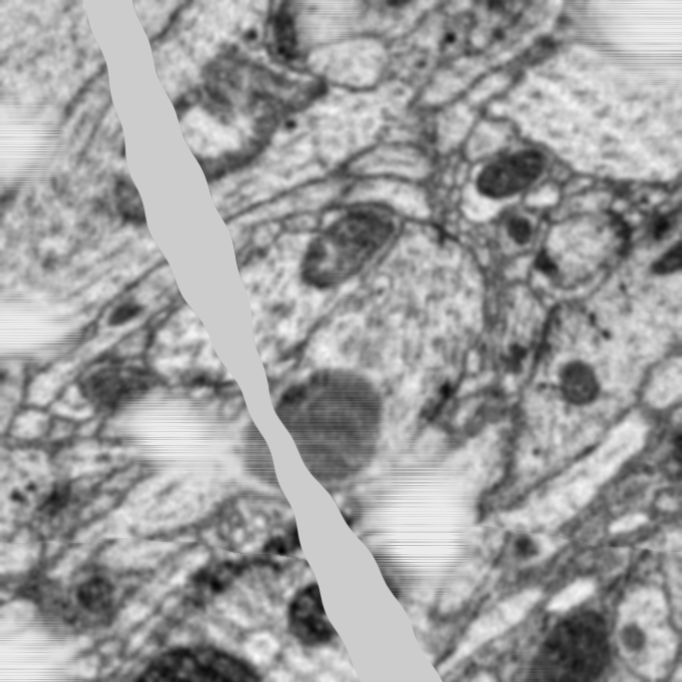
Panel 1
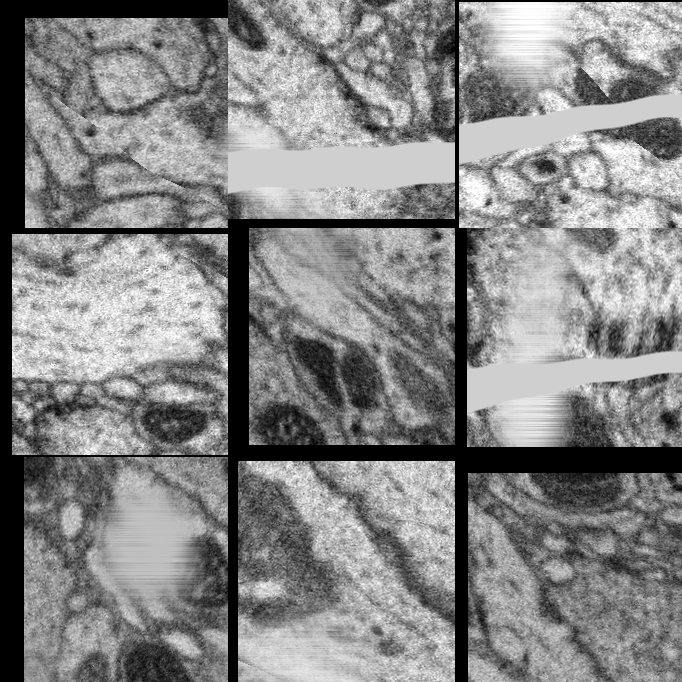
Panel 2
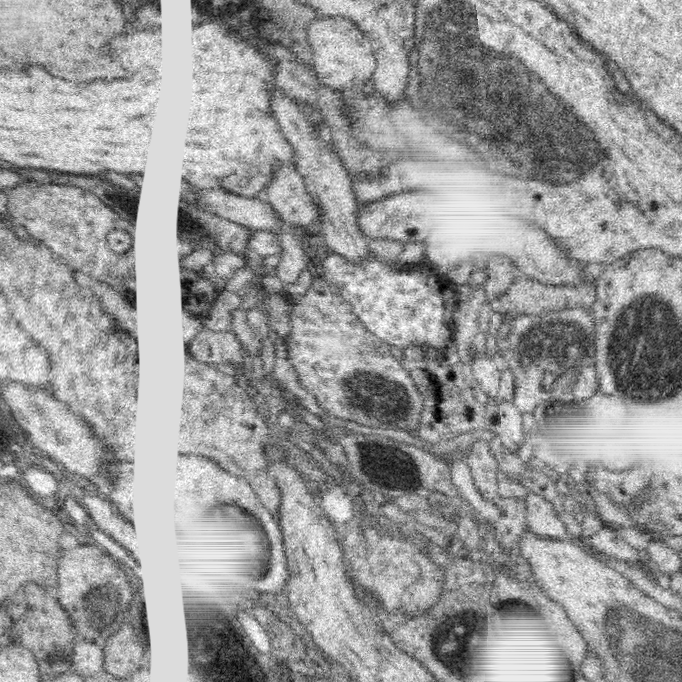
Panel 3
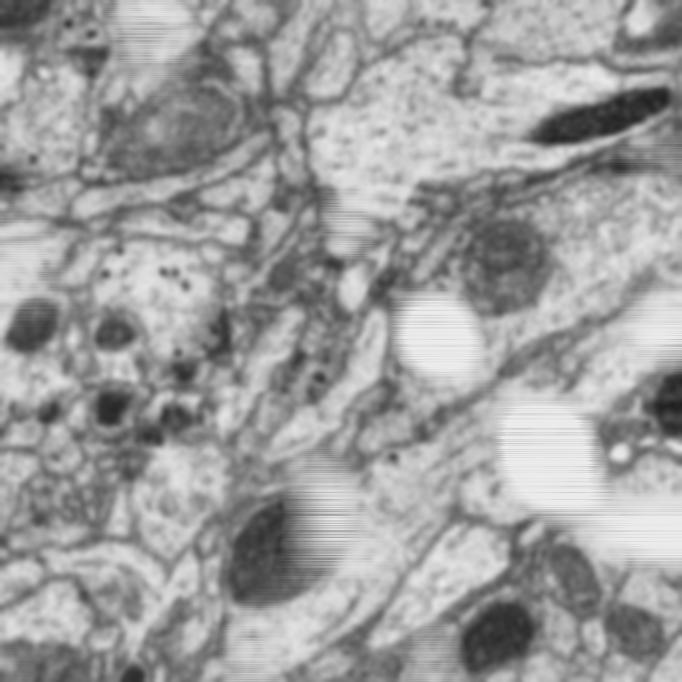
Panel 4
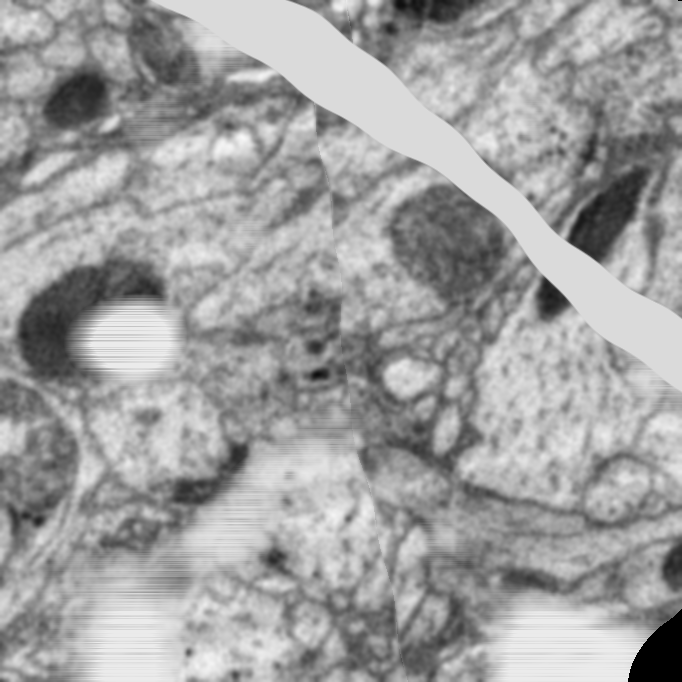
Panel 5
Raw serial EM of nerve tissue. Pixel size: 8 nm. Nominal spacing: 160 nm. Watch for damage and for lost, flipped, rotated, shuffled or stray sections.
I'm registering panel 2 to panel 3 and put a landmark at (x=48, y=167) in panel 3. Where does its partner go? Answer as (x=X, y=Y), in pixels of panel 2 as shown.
(x=70, y=383)

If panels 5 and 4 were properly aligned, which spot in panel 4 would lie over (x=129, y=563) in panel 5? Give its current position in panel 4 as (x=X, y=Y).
(x=45, y=468)

